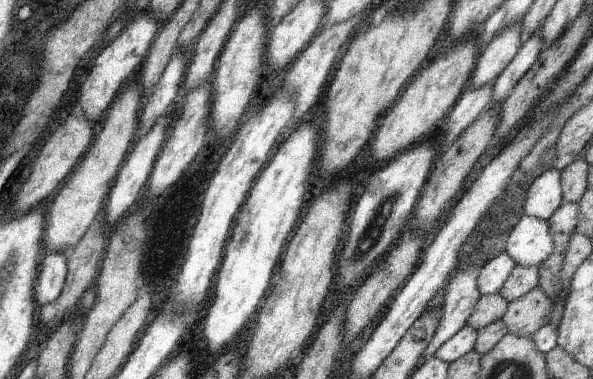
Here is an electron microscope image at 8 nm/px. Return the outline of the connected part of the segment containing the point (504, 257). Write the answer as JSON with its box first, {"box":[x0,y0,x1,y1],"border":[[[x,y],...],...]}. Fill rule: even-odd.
{"box":[477,252,516,295],"border":[[[506,252],[499,253],[481,267],[477,275],[477,289],[481,295],[500,293],[501,287],[516,266],[513,258]]]}

